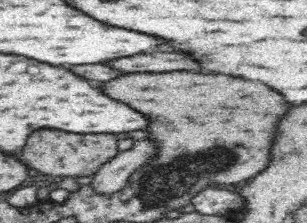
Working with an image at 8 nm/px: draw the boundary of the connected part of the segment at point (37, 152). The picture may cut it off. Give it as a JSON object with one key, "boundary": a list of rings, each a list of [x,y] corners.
{"boundary":[[[39,129],[29,135],[27,145],[21,151],[21,159],[31,167],[45,175],[55,175],[63,179],[65,177],[81,177],[94,175],[108,161],[117,155],[117,137],[107,135],[75,135],[75,133],[63,133],[57,129]]]}

